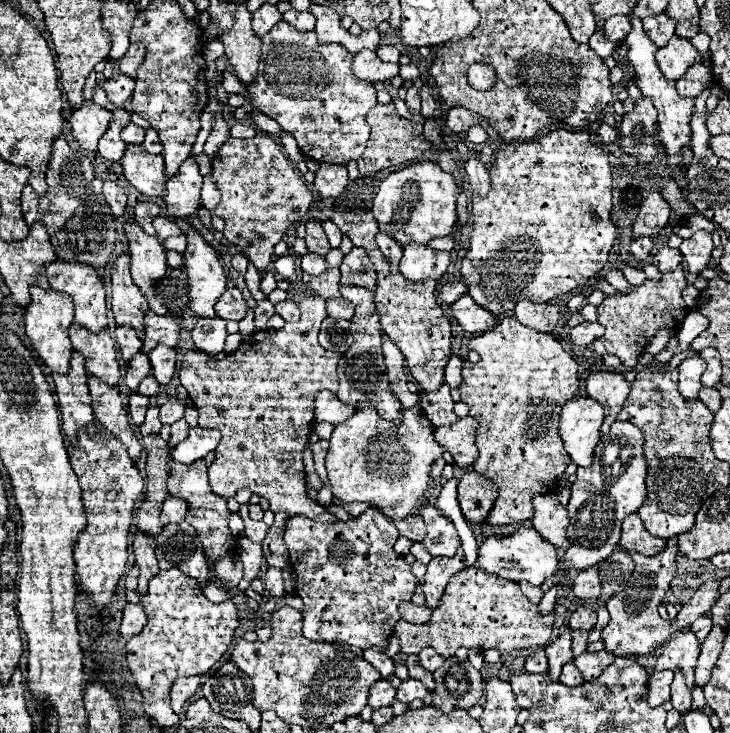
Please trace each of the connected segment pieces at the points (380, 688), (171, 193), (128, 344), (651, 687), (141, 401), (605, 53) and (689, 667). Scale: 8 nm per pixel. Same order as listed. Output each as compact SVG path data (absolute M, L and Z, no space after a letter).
M380 679L376 685L372 685L368 705L376 711L380 707L388 707L396 699L396 689L390 685L390 681Z
M188 159L178 169L176 177L166 181L164 205L168 217L190 219L190 215L194 215L202 205L200 189L202 189L202 175L198 171L198 163Z
M116 327L114 337L120 345L120 351L122 351L122 357L124 357L126 363L132 359L132 355L136 355L142 349L142 345L136 339L136 333L132 331L132 327Z
M654 671L648 679L646 691L648 691L648 705L656 707L670 699L670 683L672 683L672 671Z
M132 393L130 403L128 403L128 411L130 411L130 417L132 417L134 425L140 425L144 421L146 409L148 409L148 397L144 397L140 393Z
M598 29L592 37L590 37L590 41L588 41L588 45L602 57L602 59L606 59L606 57L610 57L612 55L612 51L614 51L614 43L612 41L608 41L606 37L604 37L604 31L602 29Z
M692 631L678 633L674 639L666 641L662 647L662 653L656 659L656 669L676 669L680 667L684 671L686 683L692 689L694 687L694 669L700 655L700 641Z

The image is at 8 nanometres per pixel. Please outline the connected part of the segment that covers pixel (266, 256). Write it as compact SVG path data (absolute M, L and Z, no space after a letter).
M258 133L252 139L228 137L226 143L220 147L220 151L212 159L212 177L214 177L218 191L222 193L222 199L218 207L214 209L214 215L224 221L224 237L230 243L238 245L248 255L248 259L256 265L256 269L264 273L274 255L272 249L282 239L284 231L306 215L312 203L310 189L306 187L304 179L298 175L294 163L284 153L284 147L266 133Z

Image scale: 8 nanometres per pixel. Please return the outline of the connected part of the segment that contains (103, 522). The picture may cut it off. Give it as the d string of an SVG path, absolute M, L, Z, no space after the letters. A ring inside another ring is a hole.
M98 423L80 429L70 463L78 475L88 517L88 525L78 535L78 543L74 547L74 563L82 591L94 601L98 609L102 609L110 605L116 585L124 575L132 513L134 505L144 497L144 479L138 473L138 467L128 459L126 447L116 441L114 435L108 435L108 431L104 431Z

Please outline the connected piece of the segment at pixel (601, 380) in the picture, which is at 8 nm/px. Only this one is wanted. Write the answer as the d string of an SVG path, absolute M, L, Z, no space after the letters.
M600 371L600 373L590 373L588 375L586 391L592 399L602 403L602 407L606 411L606 417L604 417L604 423L602 423L602 429L600 429L602 435L606 435L610 425L616 421L616 415L620 413L622 403L628 397L630 383L620 373Z

